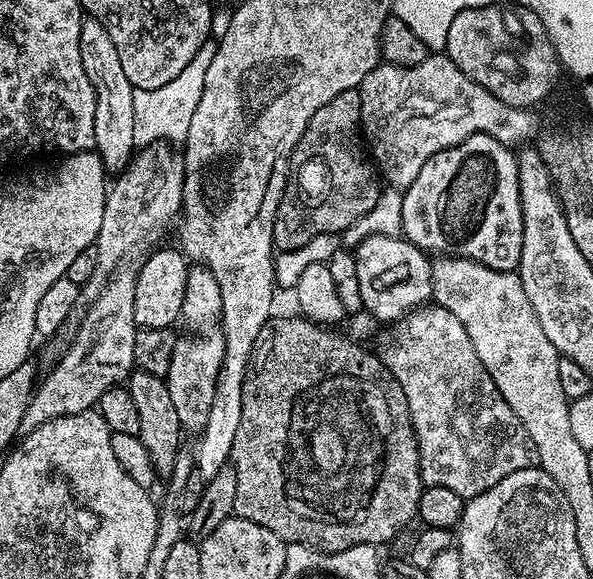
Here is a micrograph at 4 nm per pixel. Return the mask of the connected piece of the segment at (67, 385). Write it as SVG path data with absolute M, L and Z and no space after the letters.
M123 267L114 274L112 280L107 282L103 294L95 300L94 305L82 314L83 322L75 333L71 347L64 353L63 358L52 369L47 382L36 388L31 403L25 407L25 415L21 415L20 434L32 433L37 427L49 423L53 419L61 419L65 415L77 415L86 409L95 409L99 404L101 395L105 391L122 386L130 378L135 363L135 344L139 334L139 326L135 323L135 292L137 291L138 272L134 268Z

